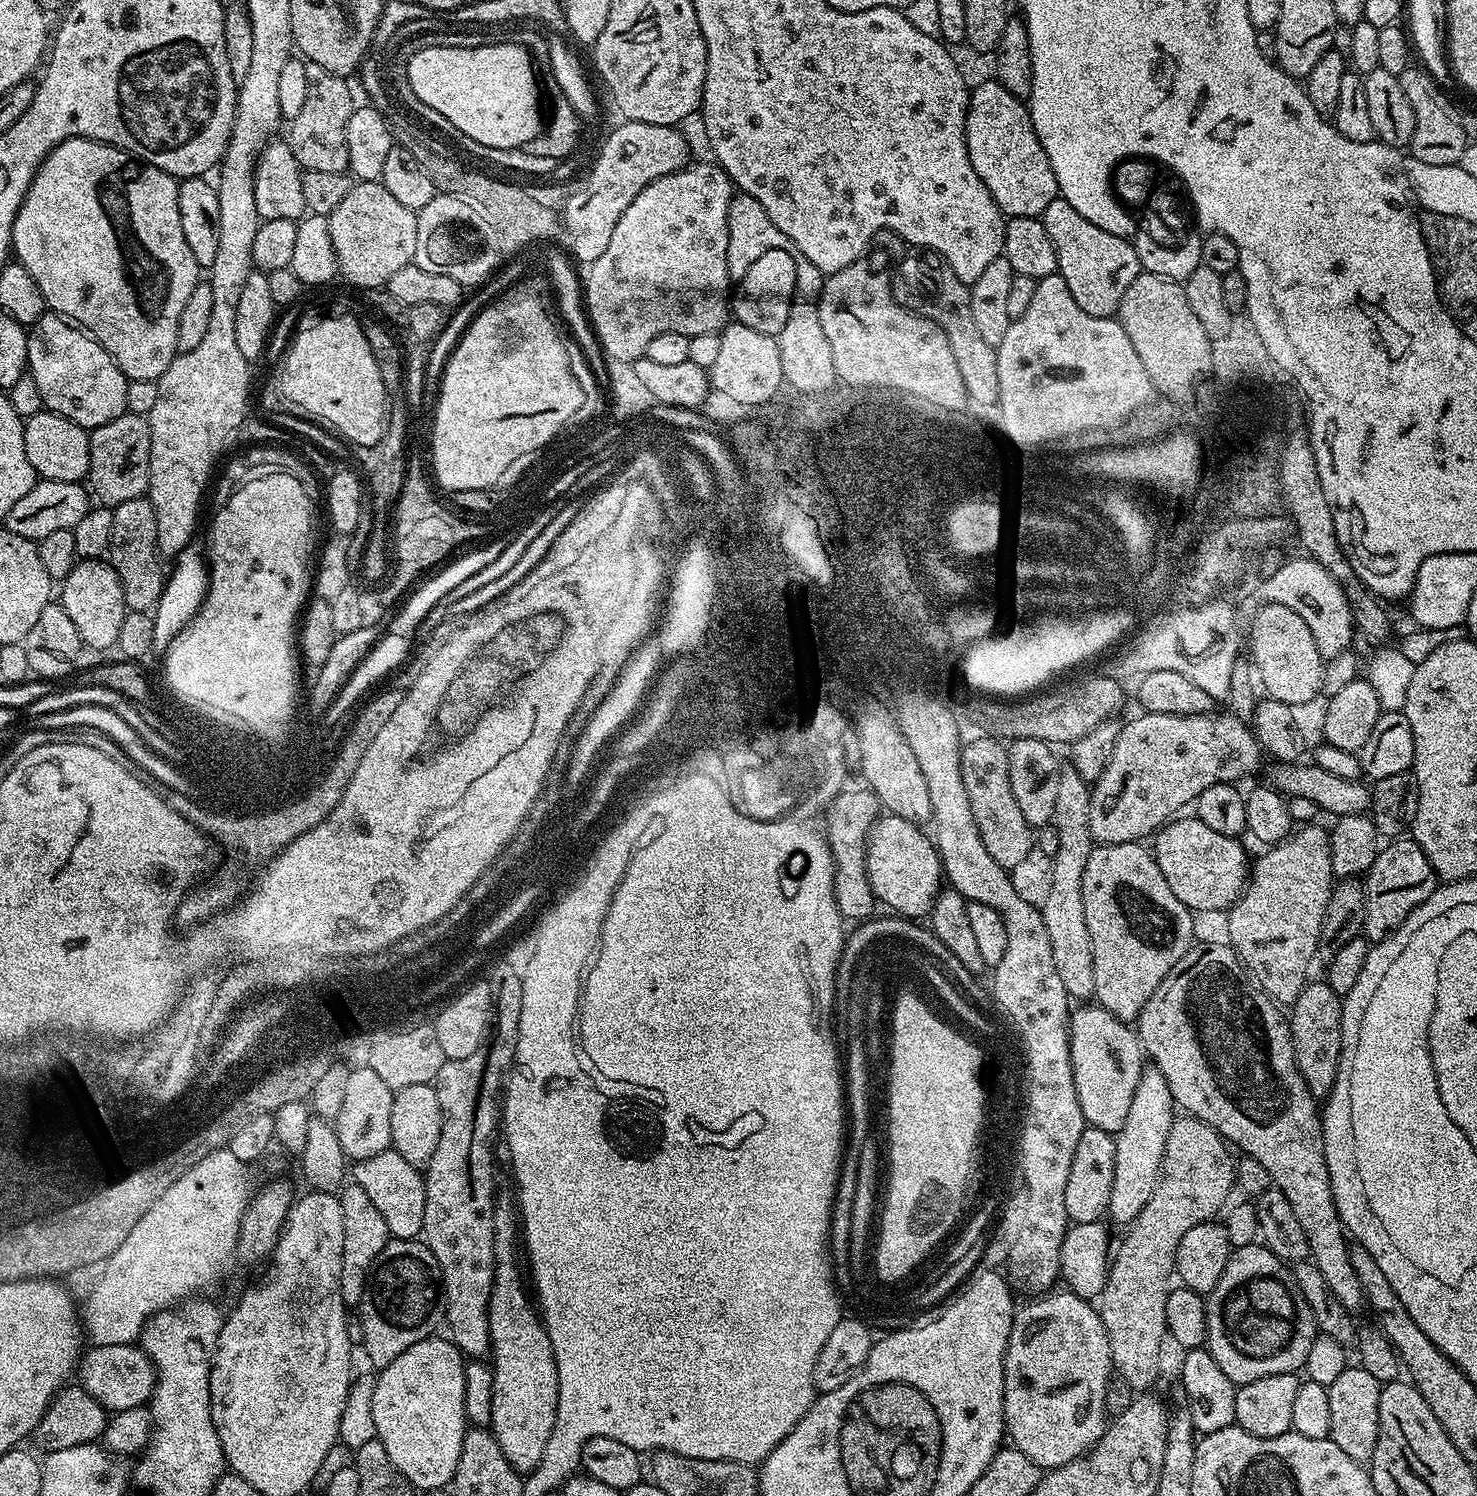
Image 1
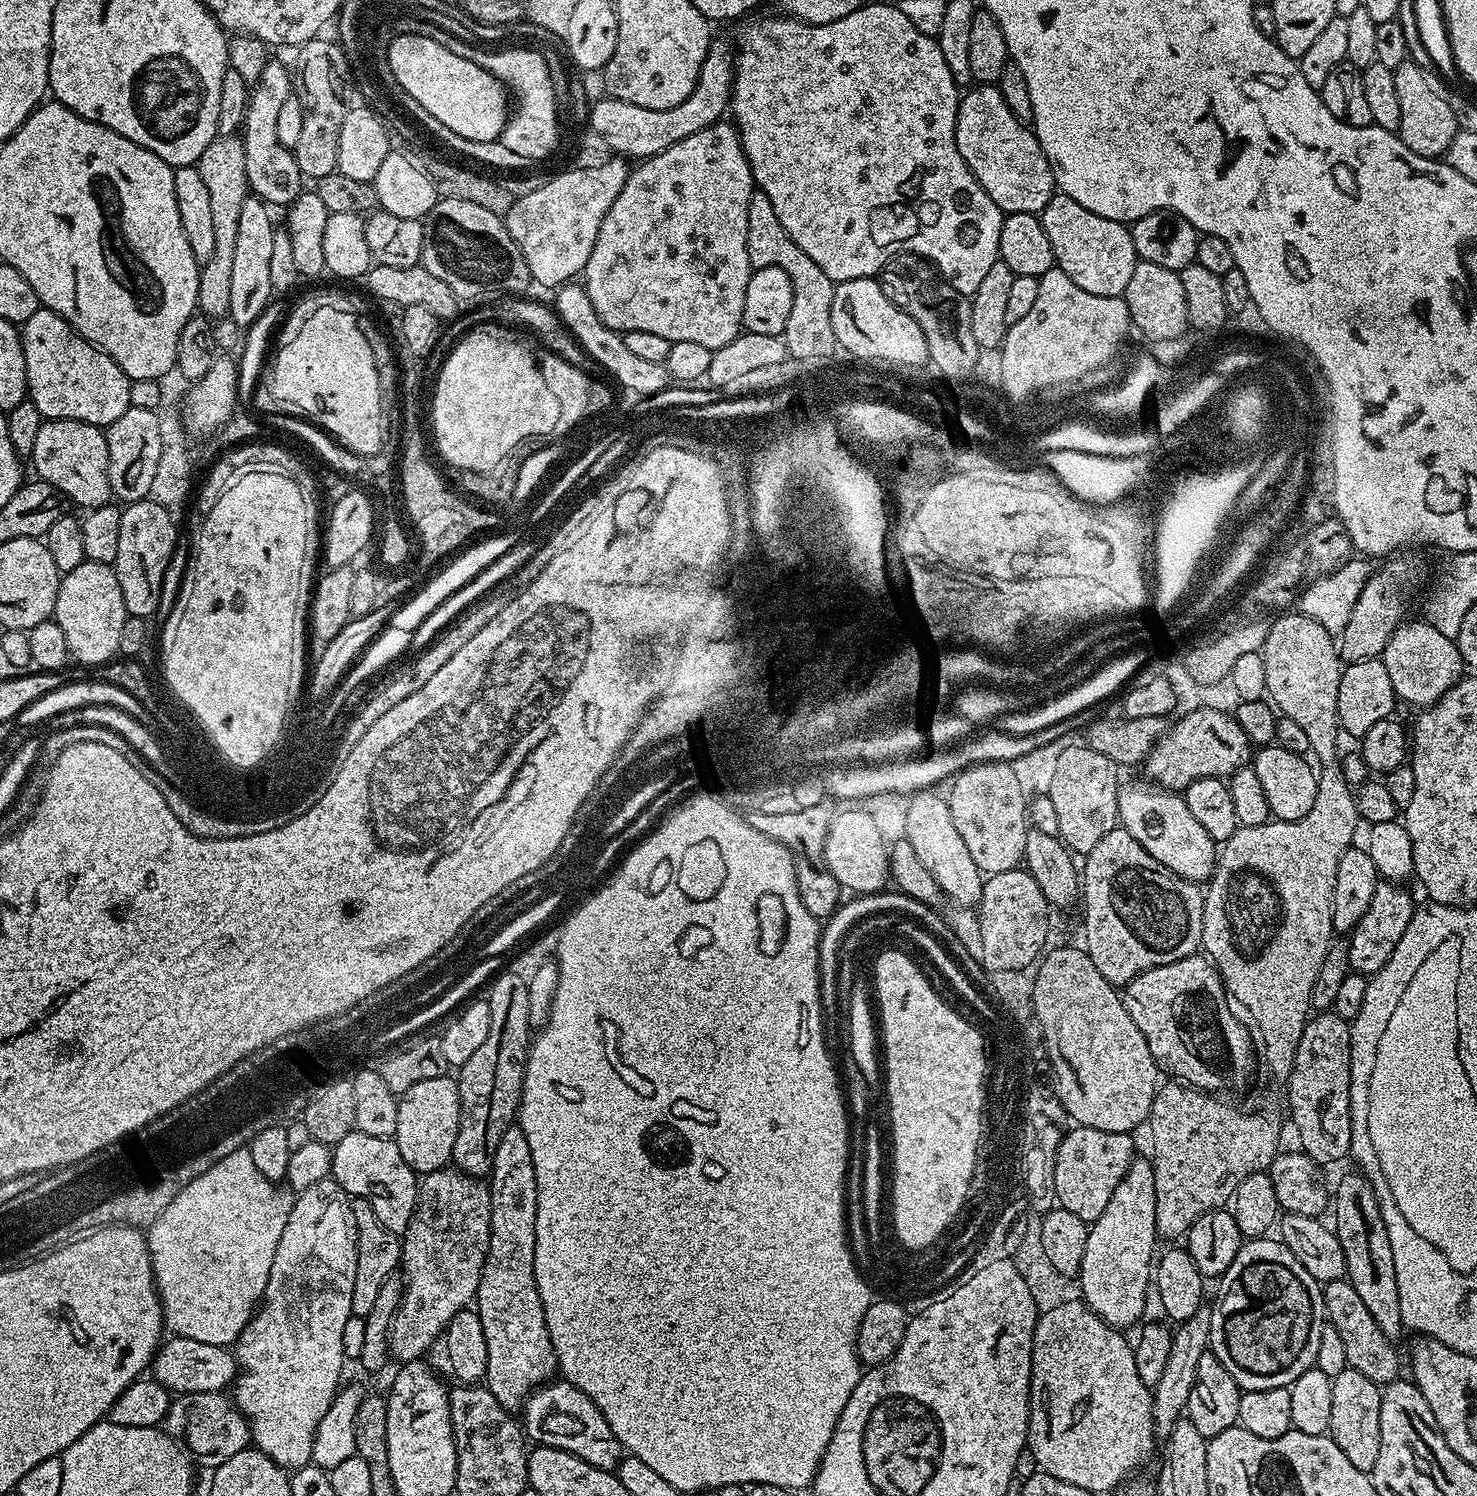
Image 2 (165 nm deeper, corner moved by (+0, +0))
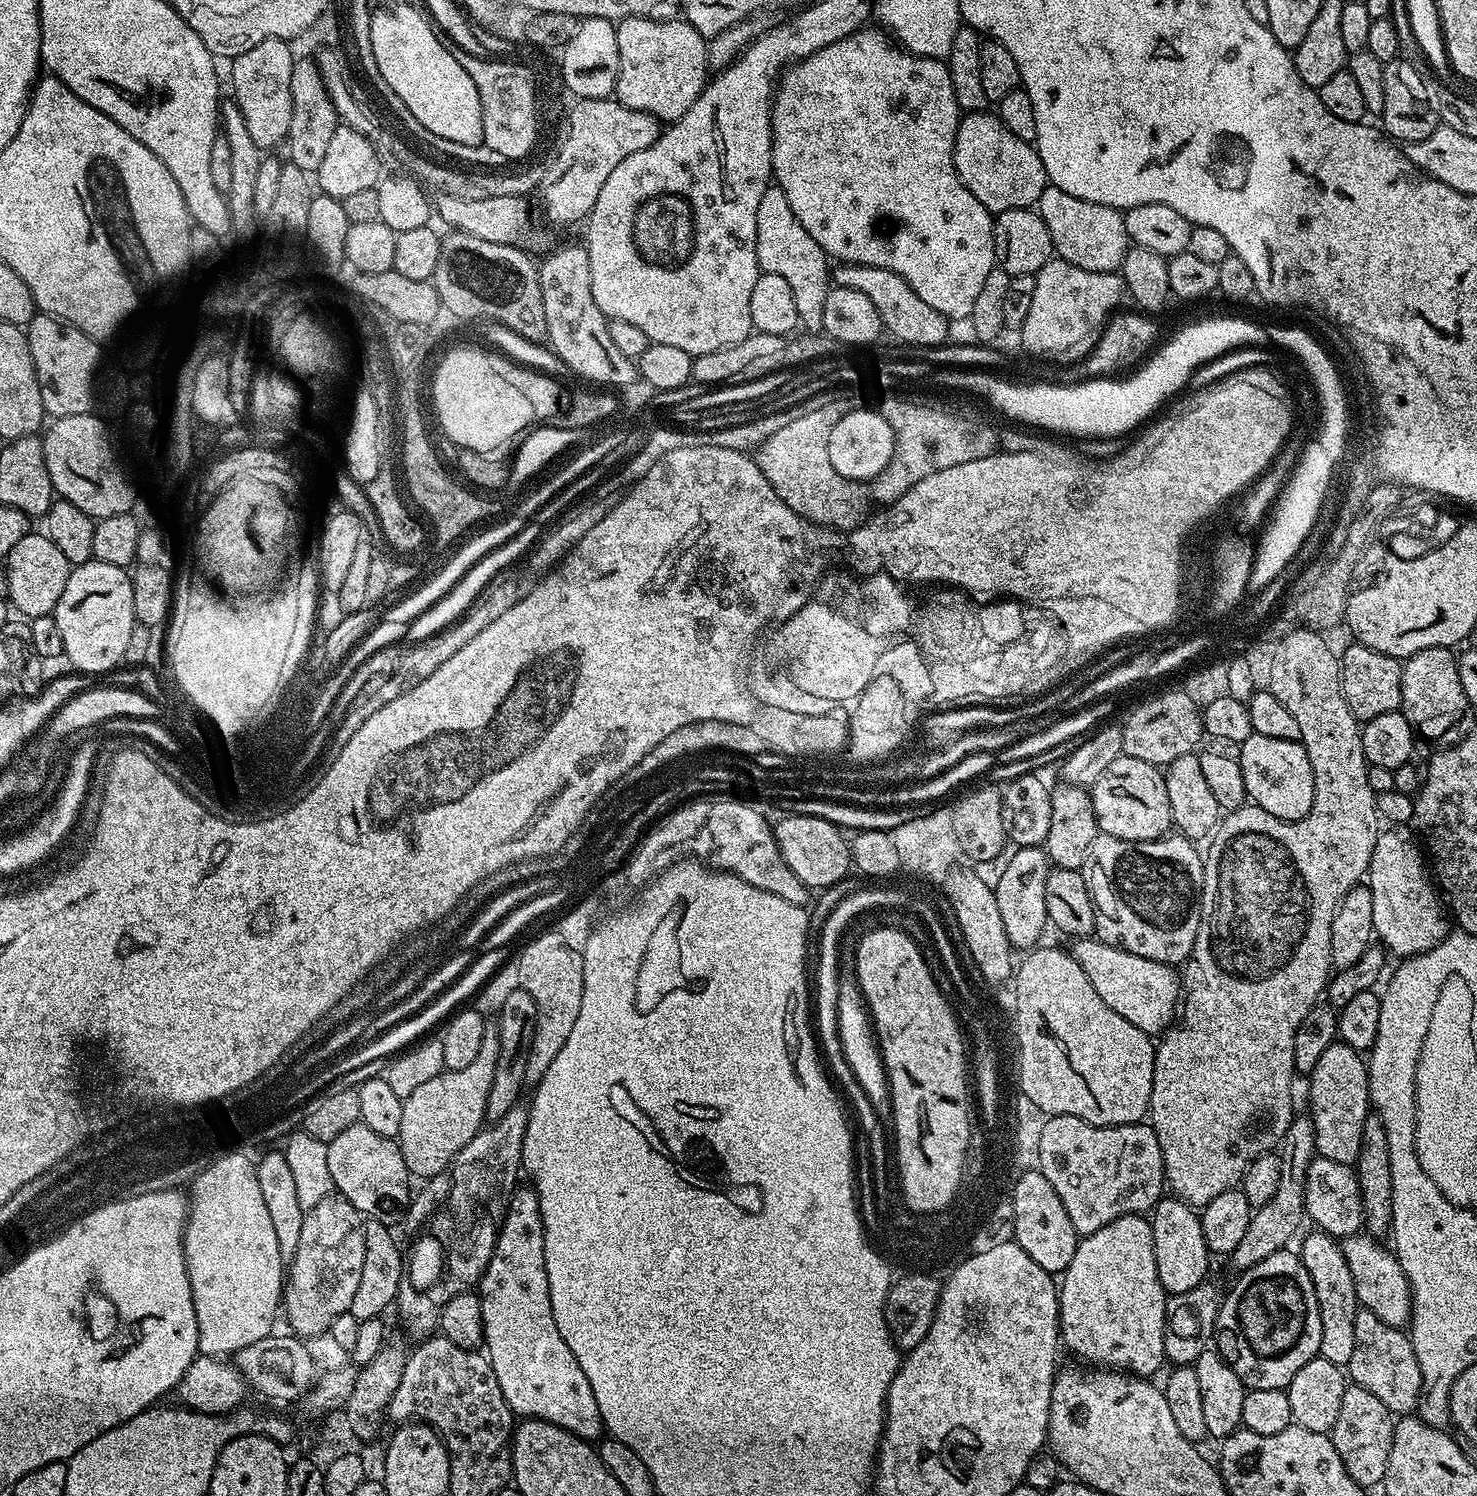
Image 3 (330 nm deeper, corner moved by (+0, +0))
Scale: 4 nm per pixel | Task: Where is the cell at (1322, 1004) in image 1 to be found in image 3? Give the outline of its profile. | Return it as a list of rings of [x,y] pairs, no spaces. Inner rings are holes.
[[[1342,1043],[1326,1046],[1310,1073],[1308,1108],[1316,1132],[1315,1155],[1355,1165],[1362,1142],[1362,1126],[1370,1115],[1368,1066],[1365,1057]]]

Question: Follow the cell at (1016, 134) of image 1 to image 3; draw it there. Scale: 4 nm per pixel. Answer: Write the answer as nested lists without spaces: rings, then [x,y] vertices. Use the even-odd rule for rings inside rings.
[[[988,110],[967,113],[961,119],[954,142],[954,166],[966,190],[993,214],[1039,205],[1042,190],[1049,187],[1048,175],[1035,147],[1010,134],[999,116]]]

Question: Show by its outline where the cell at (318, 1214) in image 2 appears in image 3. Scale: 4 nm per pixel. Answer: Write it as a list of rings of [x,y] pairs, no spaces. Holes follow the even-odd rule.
[[[331,1194],[307,1209],[302,1222],[302,1235],[298,1250],[286,1268],[284,1295],[282,1297],[282,1316],[288,1319],[293,1333],[301,1338],[324,1336],[328,1327],[338,1318],[338,1314],[350,1312],[350,1302],[354,1302],[354,1293],[358,1291],[358,1281],[362,1278],[362,1254],[366,1254],[364,1241],[365,1217],[344,1196]]]

